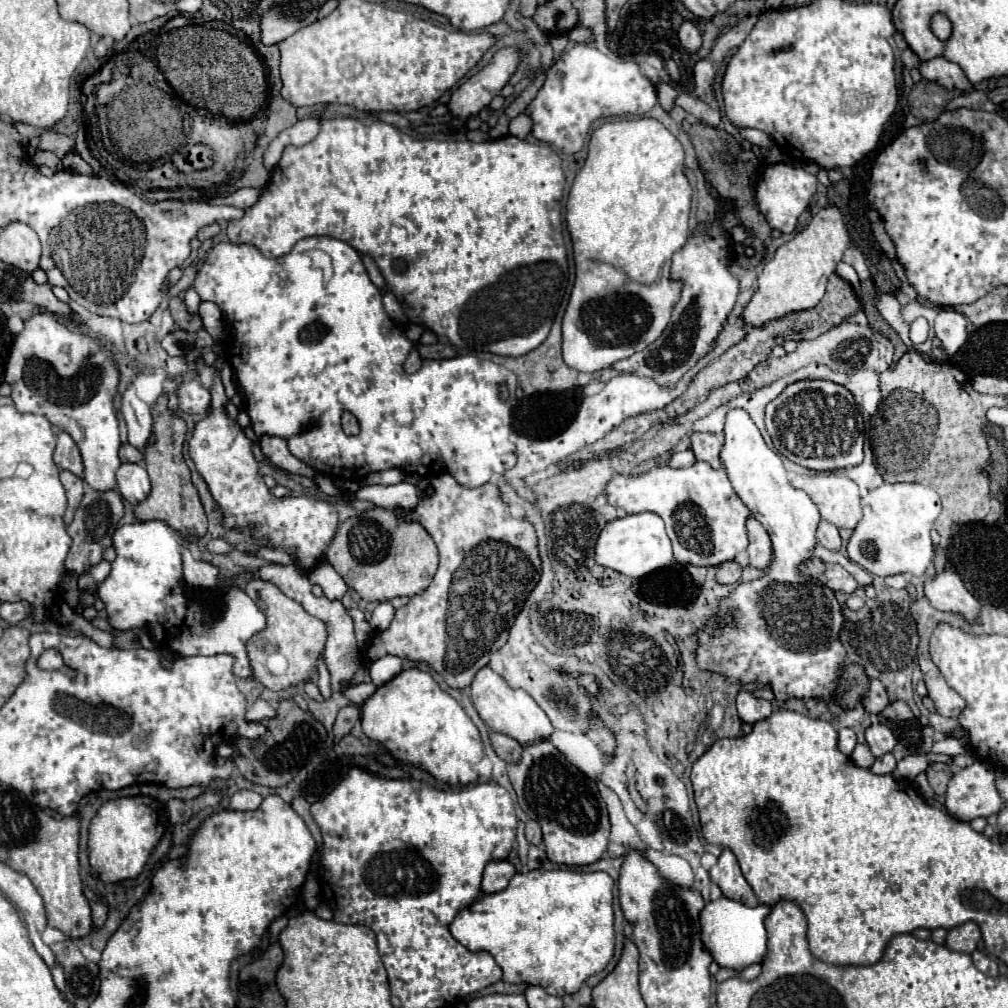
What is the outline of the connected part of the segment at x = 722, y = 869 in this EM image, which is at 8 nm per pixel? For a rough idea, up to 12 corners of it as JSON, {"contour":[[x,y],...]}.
{"contour":[[723,849],[711,873],[725,897],[759,905],[731,849]]}

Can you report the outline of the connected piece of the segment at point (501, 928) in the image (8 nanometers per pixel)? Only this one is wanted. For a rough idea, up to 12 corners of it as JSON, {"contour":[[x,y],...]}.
{"contour":[[517,873],[451,923],[507,983],[577,993],[615,953],[613,879]]}

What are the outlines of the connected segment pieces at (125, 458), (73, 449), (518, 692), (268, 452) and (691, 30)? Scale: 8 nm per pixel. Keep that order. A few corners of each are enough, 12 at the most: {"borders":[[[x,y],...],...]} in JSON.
{"borders":[[[123,443],[119,459],[123,463],[141,463],[143,453]],[[57,433],[55,465],[83,475],[77,443],[69,433]],[[483,667],[471,701],[489,729],[523,747],[553,725],[525,689]],[[261,435],[259,447],[273,465],[287,473],[317,475],[295,459],[281,437]],[[691,23],[679,29],[679,41],[689,53],[701,49],[701,33]]]}

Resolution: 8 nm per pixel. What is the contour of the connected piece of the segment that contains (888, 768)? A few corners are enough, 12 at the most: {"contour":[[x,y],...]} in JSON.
{"contour":[[893,753],[875,759],[871,771],[891,773],[897,765]]}

